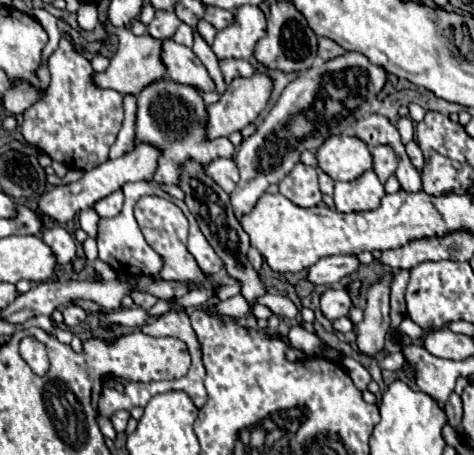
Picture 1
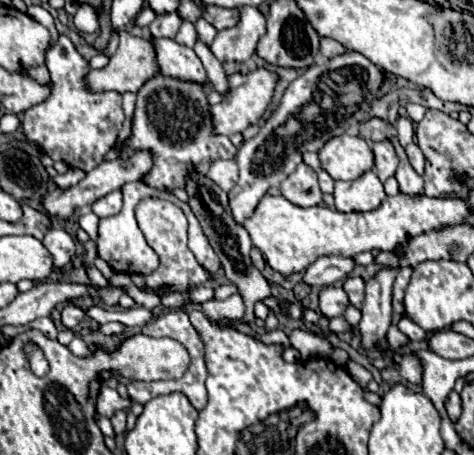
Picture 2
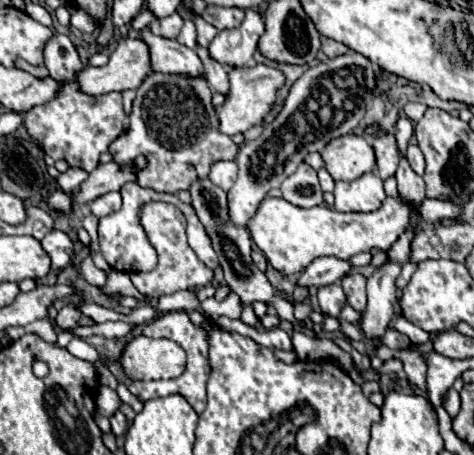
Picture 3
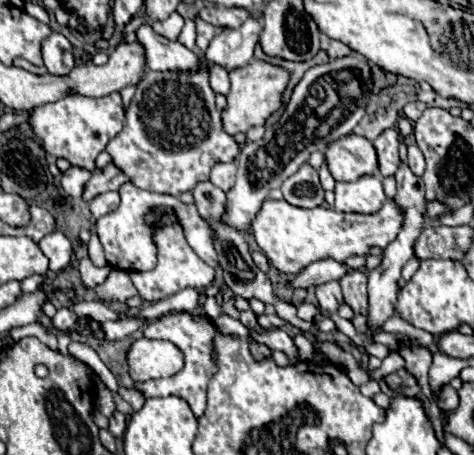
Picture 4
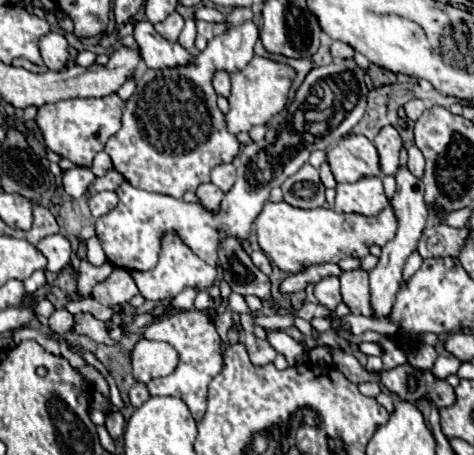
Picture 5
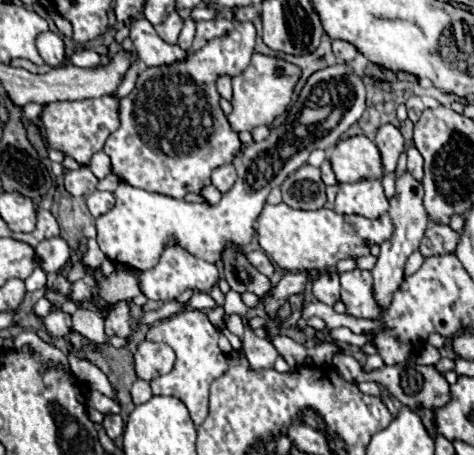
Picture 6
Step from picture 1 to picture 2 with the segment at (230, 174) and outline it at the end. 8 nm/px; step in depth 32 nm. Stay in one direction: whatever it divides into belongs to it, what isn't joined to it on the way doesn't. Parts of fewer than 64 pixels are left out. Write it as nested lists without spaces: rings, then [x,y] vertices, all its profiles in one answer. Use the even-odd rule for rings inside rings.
[[[216,160],[208,170],[208,178],[224,192],[230,192],[238,180],[238,166],[234,160]]]

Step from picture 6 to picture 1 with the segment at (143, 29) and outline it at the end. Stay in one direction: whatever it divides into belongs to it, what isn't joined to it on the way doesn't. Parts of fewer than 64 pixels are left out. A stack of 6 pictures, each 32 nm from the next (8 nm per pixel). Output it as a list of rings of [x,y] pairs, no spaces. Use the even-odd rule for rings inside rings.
[[[162,40],[160,60],[166,68],[168,78],[172,78],[174,82],[196,86],[202,92],[214,90],[214,82],[208,76],[208,70],[192,52],[192,48],[180,46],[174,40]]]

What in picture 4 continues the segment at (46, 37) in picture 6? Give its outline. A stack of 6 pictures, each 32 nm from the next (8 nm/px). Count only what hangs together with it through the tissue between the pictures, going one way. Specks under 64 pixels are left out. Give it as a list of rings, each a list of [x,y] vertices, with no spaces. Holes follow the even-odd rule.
[[[52,32],[52,36],[48,36],[42,42],[42,58],[44,58],[44,66],[48,68],[48,72],[58,74],[58,76],[68,74],[76,66],[72,44],[68,42],[66,36],[58,32]]]

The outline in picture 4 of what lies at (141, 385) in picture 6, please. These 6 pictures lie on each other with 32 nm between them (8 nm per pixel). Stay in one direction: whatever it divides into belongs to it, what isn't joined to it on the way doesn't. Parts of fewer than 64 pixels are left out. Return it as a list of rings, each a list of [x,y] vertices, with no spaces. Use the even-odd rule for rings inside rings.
[[[120,388],[120,396],[122,396],[122,398],[126,398],[126,402],[128,402],[134,410],[140,410],[140,408],[142,408],[142,404],[146,402],[146,396],[144,396],[140,390],[136,390],[136,388],[130,388],[130,390]]]

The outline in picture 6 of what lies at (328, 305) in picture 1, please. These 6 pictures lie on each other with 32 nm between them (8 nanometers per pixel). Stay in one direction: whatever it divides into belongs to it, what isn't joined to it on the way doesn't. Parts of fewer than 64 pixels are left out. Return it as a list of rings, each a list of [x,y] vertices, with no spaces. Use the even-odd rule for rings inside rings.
[[[318,272],[318,276],[312,280],[312,292],[314,296],[324,304],[334,304],[340,300],[340,280],[336,272]]]

